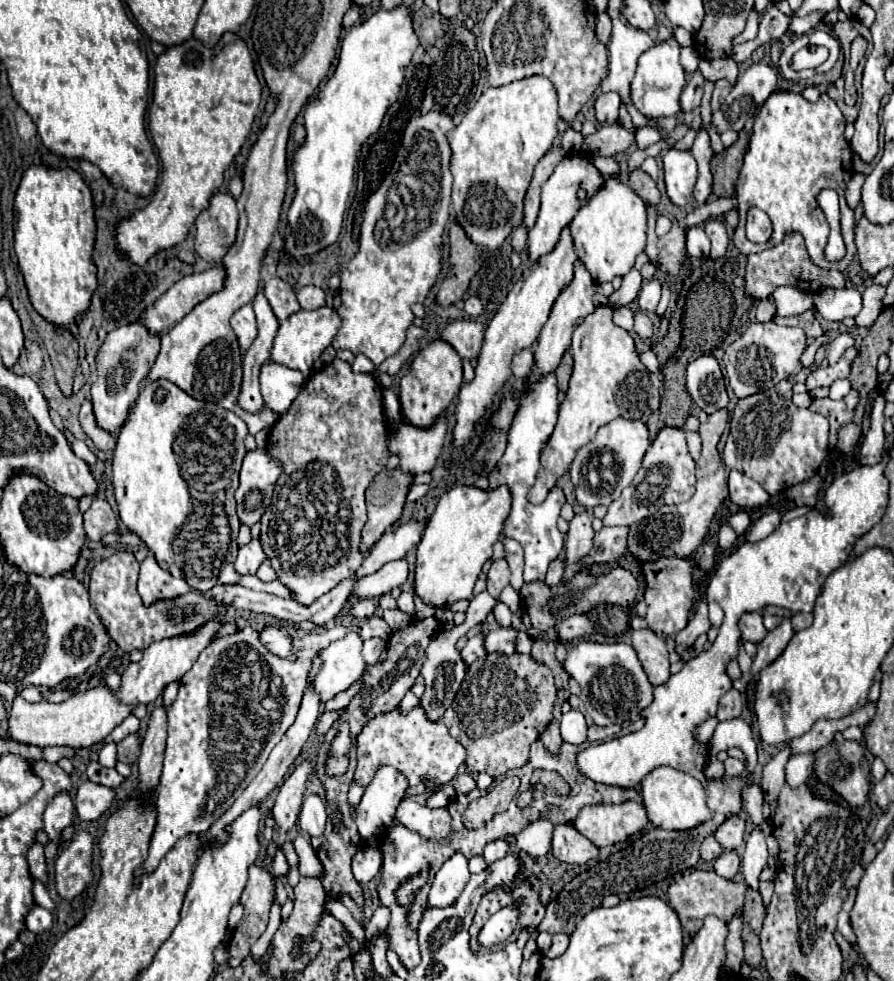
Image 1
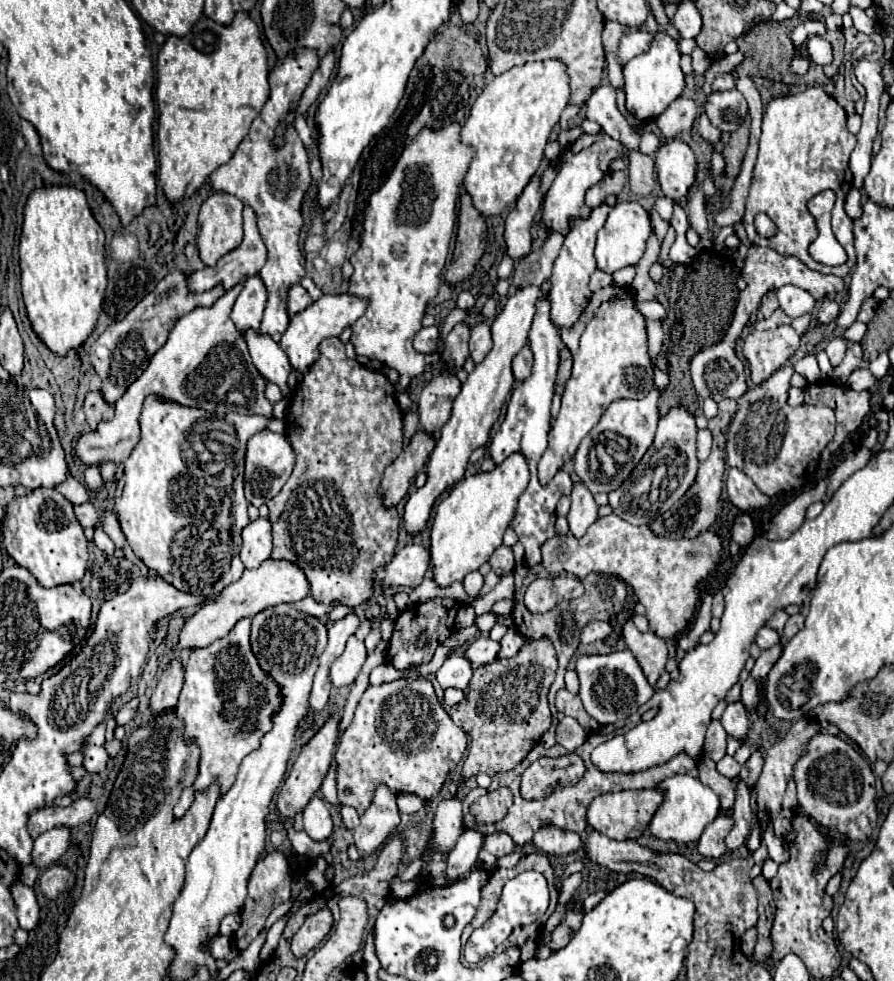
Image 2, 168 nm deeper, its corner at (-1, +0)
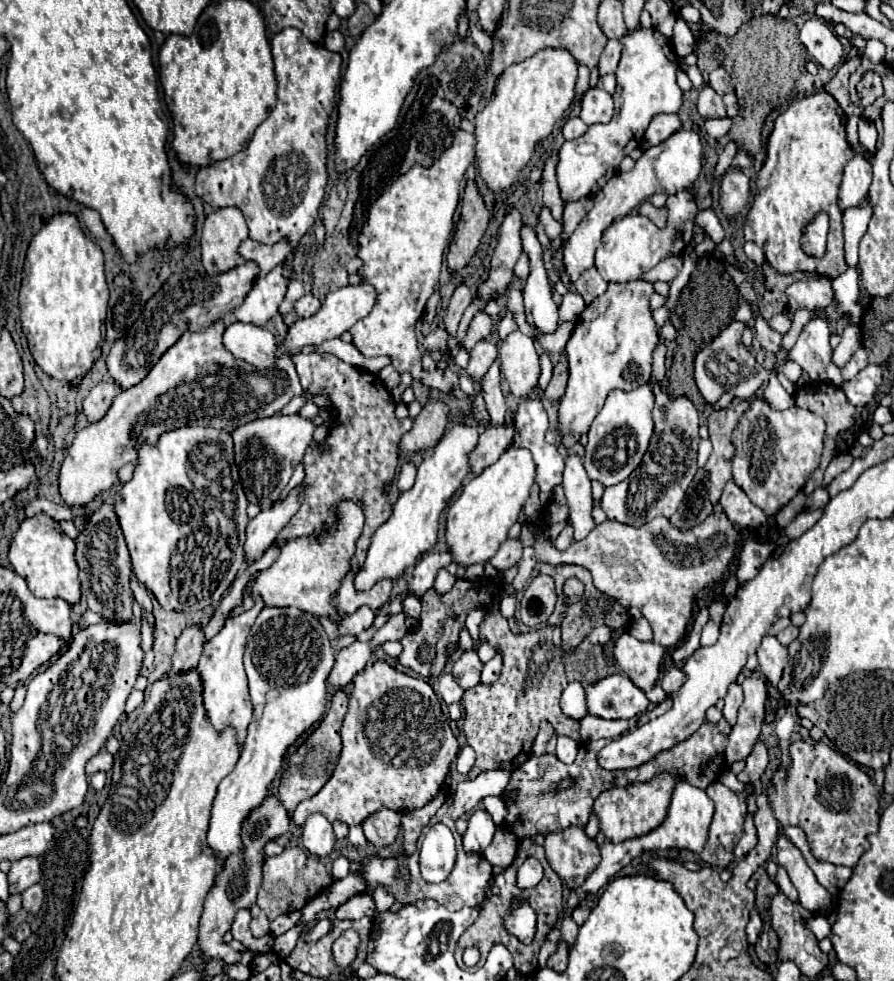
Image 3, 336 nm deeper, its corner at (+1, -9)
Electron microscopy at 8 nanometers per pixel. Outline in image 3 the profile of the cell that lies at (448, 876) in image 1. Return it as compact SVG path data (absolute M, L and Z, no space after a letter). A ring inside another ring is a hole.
M477 810L469 818L467 832L463 834L463 848L467 850L467 854L479 854L483 850L483 844L491 844L495 830L497 826L491 816L485 810Z

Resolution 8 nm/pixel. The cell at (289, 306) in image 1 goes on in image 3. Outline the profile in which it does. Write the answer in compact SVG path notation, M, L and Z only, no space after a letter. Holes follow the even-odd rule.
M307 294L307 296L303 296L301 300L295 302L295 312L297 312L299 318L309 318L309 316L313 316L319 308L321 308L321 302L319 302L313 294Z

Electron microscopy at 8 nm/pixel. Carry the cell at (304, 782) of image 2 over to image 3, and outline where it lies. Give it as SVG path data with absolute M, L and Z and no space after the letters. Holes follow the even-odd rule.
M337 692L333 698L331 698L331 704L329 704L329 712L327 716L321 720L319 728L297 748L297 752L291 754L289 758L289 766L287 770L283 772L281 776L281 786L279 786L279 800L281 804L285 806L285 810L291 814L295 810L295 806L311 796L315 796L323 786L325 782L331 778L333 770L335 770L335 764L337 764L337 758L339 758L339 752L341 752L341 738L339 738L339 730L341 730L341 724L343 724L343 718L347 714L347 704L349 704L349 698L345 692Z

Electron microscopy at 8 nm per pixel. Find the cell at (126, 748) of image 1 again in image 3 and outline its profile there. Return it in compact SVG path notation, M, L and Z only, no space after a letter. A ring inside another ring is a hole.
M103 748L103 750L99 750L99 754L95 754L95 756L87 762L85 770L87 770L87 774L95 774L95 772L99 772L99 770L107 772L107 770L111 770L111 766L113 766L113 756Z

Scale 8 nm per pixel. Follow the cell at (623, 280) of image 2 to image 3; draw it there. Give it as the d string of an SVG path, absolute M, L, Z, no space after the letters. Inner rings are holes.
M671 256L667 260L659 262L655 268L651 268L647 274L643 274L641 280L645 280L645 282L657 282L657 280L671 282L679 270L681 270L681 256Z

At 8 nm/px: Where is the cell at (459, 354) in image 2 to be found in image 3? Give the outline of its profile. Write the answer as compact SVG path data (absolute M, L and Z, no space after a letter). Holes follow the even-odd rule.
M479 312L479 314L473 318L473 322L469 324L469 330L467 330L467 334L465 334L463 342L461 342L463 350L471 352L471 348L473 348L479 340L483 340L489 332L491 332L491 318L489 318L485 312Z

